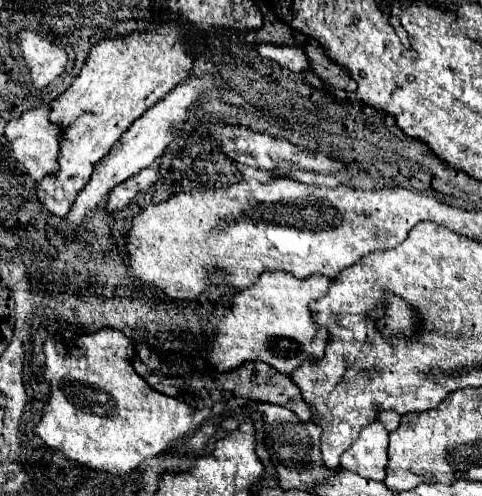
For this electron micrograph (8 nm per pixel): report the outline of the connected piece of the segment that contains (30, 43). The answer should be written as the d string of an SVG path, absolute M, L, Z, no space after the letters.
M29 29L19 31L19 41L23 47L23 57L31 71L31 81L37 89L53 83L65 69L67 55L57 45L51 45L41 35L35 35Z

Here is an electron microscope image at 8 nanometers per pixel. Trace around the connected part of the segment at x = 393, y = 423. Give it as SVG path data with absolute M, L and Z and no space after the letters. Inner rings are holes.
M381 411L377 415L377 421L383 423L383 427L391 433L391 431L395 431L395 427L399 427L399 413L395 413L395 411Z

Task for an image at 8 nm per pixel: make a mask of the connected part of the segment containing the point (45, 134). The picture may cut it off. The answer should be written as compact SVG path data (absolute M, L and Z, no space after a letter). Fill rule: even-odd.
M49 105L35 107L5 127L5 137L11 143L9 153L17 159L19 165L23 165L23 171L31 175L35 181L43 179L43 175L51 175L51 171L55 171L55 159L59 157L59 131L51 127L47 111L51 111Z

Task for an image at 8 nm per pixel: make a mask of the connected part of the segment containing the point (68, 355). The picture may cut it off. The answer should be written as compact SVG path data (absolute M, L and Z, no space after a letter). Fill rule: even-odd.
M101 329L69 341L47 339L43 375L51 383L51 397L43 407L43 417L35 427L35 433L47 445L61 449L69 459L75 459L91 469L113 475L131 473L143 459L165 451L171 441L193 429L193 411L189 405L155 391L139 373L135 373L131 363L131 341L121 331Z

